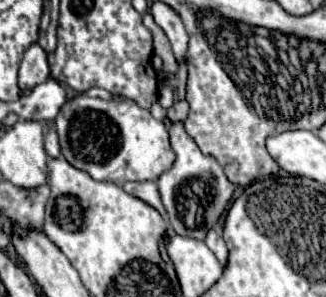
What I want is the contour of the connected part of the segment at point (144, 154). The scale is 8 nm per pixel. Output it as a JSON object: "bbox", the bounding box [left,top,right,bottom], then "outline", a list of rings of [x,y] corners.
{"bbox":[55,95,175,185],"outline":[[[77,95],[61,107],[55,125],[61,155],[67,163],[89,173],[97,181],[111,181],[115,185],[127,181],[157,181],[175,161],[167,127],[125,95],[107,101]]]}

